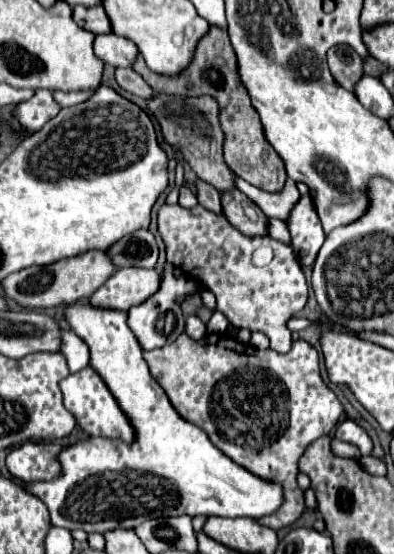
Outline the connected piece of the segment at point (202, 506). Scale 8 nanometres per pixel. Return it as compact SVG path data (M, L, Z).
M74 303L66 307L66 321L72 331L90 347L90 367L102 377L122 413L130 419L134 427L134 441L128 445L120 439L106 437L88 437L70 447L64 447L56 457L60 463L60 475L52 481L30 481L22 489L40 501L50 511L50 523L64 529L82 529L86 533L106 533L112 529L134 529L142 521L154 517L172 517L172 515L218 515L218 517L264 517L274 513L282 505L282 487L260 477L252 477L250 471L240 469L232 459L228 459L220 449L216 449L208 435L184 421L176 409L170 405L164 389L154 381L148 371L148 365L142 357L142 347L138 345L134 333L126 325L124 311L94 309L88 303Z

